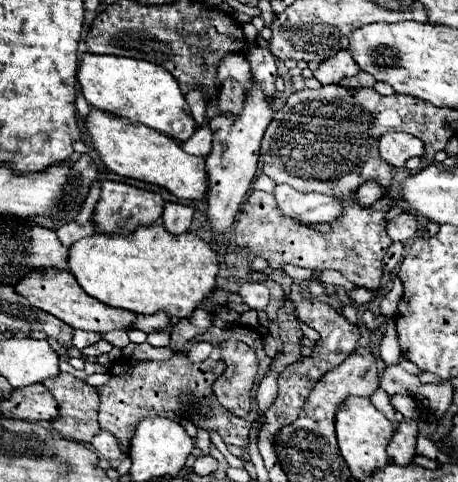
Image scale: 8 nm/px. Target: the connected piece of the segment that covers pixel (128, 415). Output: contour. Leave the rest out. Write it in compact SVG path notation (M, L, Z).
M187 350L173 354L169 360L163 360L163 362L137 362L137 360L131 360L131 358L125 358L125 356L123 356L123 358L115 360L115 364L111 366L111 380L109 380L109 382L99 390L99 396L101 396L101 406L99 406L99 424L101 424L103 430L109 430L111 434L115 434L115 436L121 440L123 450L127 450L127 444L129 444L129 440L133 438L133 432L135 432L135 428L137 428L137 424L139 424L141 420L145 420L145 418L149 418L149 416L165 416L165 418L179 420L179 418L175 418L175 416L181 414L181 416L185 416L185 418L191 418L197 426L201 426L201 428L205 428L205 430L217 430L217 432L223 436L225 444L235 444L235 446L241 448L241 446L245 446L247 440L249 440L249 436L247 436L247 432L245 432L245 430L249 430L249 422L247 422L245 418L237 418L237 416L233 416L229 410L223 410L223 406L219 406L219 402L217 402L217 398L215 398L215 394L213 394L213 382L215 382L215 360L209 358L209 360L205 360L205 362L195 364L195 362L191 362L191 360L187 358Z

